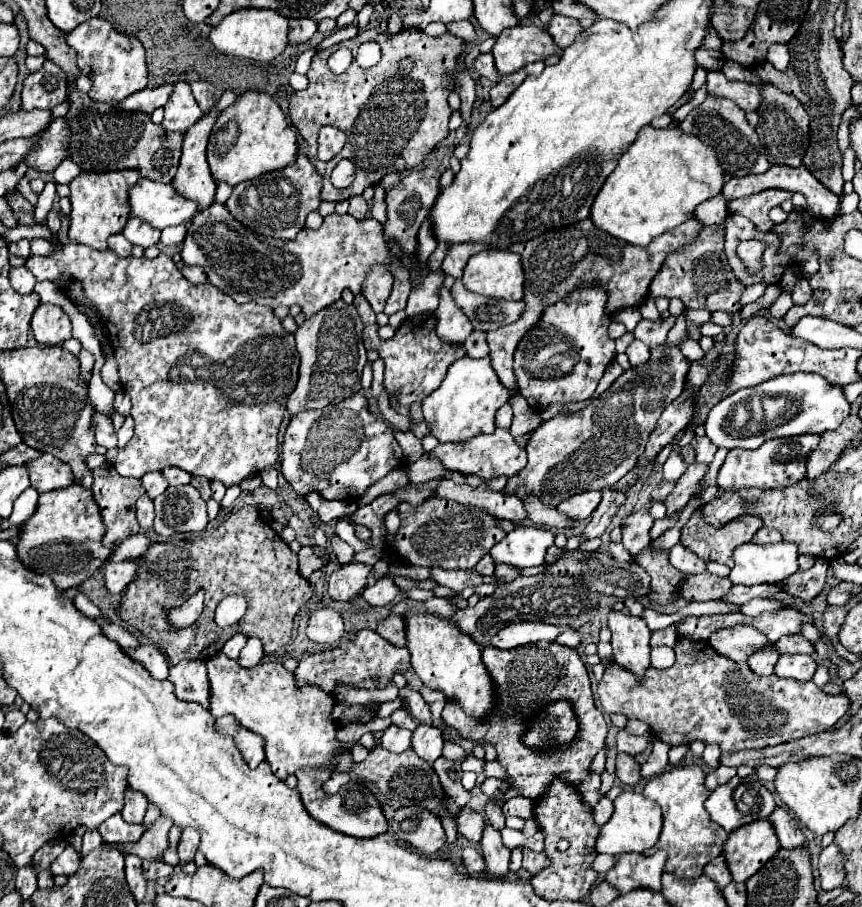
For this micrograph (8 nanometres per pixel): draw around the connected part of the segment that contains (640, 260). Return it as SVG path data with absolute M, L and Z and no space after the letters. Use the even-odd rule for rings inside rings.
M587 218L583 222L575 222L571 226L565 226L563 230L551 230L539 238L533 238L529 242L515 244L508 249L517 252L521 256L523 272L525 272L525 284L523 284L523 314L519 322L513 322L511 326L491 330L487 332L487 344L489 344L489 358L491 366L497 372L499 380L507 388L515 388L515 376L513 376L513 362L511 354L515 346L519 344L519 338L539 322L543 316L543 310L559 300L563 300L567 294L581 286L601 286L607 292L607 314L613 316L625 308L639 308L647 296L649 296L649 284L653 282L655 274L659 272L665 258L681 250L683 246L691 244L695 240L695 234L703 228L703 222L697 218L687 220L683 226L675 228L673 232L663 234L661 238L655 238L651 246L639 248L631 246L627 242L619 242L617 238L611 238L607 232L593 226L593 222Z

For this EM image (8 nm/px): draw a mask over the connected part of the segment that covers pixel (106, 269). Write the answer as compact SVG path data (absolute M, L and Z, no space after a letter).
M69 242L69 244L63 244L61 250L55 250L47 258L31 256L25 266L35 274L35 278L39 282L41 280L55 282L55 278L61 276L61 274L71 274L73 278L79 278L79 282L83 286L83 292L87 288L87 300L95 306L99 318L103 318L103 324L109 330L109 338L111 338L111 344L113 344L113 350L115 350L115 358L119 362L121 386L131 396L131 402L133 402L131 416L135 420L135 434L133 434L133 438L127 442L125 448L119 450L117 460L113 462L115 470L121 476L141 478L143 474L151 472L151 470L163 470L167 466L179 466L179 468L187 470L193 476L203 476L203 478L207 478L211 482L213 480L219 480L225 486L233 486L233 484L239 484L243 478L247 478L251 474L259 474L259 472L263 472L263 470L267 470L271 466L277 466L277 458L279 458L279 440L277 440L277 434L279 434L279 426L281 426L281 420L283 420L285 410L287 410L285 402L287 402L291 390L295 390L295 384L297 384L299 354L295 350L295 338L293 338L293 334L289 334L281 326L281 320L275 316L273 308L259 306L259 304L253 304L253 302L251 304L237 304L237 302L233 302L231 296L219 292L209 282L199 284L199 286L191 284L179 272L179 268L175 266L175 262L171 258L165 258L165 254L159 254L153 260L149 260L149 258L135 258L135 256L119 258L111 250L99 252L95 248L83 246L83 244L77 244L77 242Z

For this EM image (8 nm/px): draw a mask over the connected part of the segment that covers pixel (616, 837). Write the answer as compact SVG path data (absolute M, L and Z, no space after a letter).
M623 790L617 798L615 798L615 812L611 816L611 820L607 824L601 826L599 838L597 838L597 852L605 852L605 854L623 854L623 852L643 852L645 848L651 848L661 832L661 808L645 798L639 792L627 792Z

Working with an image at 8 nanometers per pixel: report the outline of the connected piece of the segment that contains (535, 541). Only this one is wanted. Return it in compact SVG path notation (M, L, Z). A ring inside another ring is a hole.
M517 524L515 530L507 532L503 542L497 542L491 548L491 556L497 564L511 564L517 568L541 566L545 562L547 548L553 546L553 542L553 530L531 524Z

